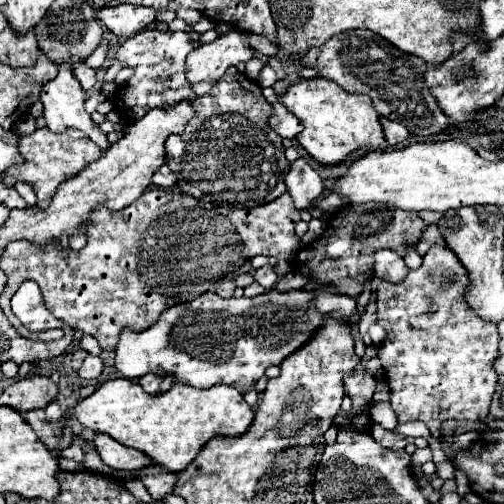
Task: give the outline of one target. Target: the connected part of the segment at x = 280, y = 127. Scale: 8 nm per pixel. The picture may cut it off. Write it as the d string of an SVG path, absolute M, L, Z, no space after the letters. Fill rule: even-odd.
M280 101L272 105L272 115L268 123L280 137L286 137L286 139L294 139L302 131L302 121L294 117Z

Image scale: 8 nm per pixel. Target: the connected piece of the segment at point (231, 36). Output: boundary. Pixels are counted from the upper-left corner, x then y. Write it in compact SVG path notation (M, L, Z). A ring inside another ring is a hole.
M232 29L226 35L218 35L214 43L202 45L188 55L186 77L190 83L218 81L228 67L246 63L252 57L254 51L248 43L248 35Z

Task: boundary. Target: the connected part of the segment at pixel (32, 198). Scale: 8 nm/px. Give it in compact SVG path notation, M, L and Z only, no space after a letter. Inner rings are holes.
M18 181L14 187L18 191L18 193L20 193L20 195L24 198L29 207L36 205L37 199L31 185Z

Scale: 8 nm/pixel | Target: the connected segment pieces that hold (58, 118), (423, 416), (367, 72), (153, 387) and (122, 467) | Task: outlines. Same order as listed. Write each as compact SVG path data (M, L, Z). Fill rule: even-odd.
M62 63L58 67L58 75L52 79L52 81L46 81L42 85L42 91L40 91L40 101L44 105L44 119L46 119L46 127L50 127L54 133L66 129L66 127L72 127L72 129L80 129L84 131L102 151L108 151L108 141L106 141L106 135L94 125L94 121L90 119L90 115L84 111L84 101L86 101L86 93L84 89L80 87L80 81L74 77L74 71L68 63Z
M432 245L424 255L418 269L410 269L402 283L380 281L378 285L378 325L386 331L386 341L380 345L378 359L382 361L386 381L390 385L390 405L398 417L398 423L420 419L428 425L432 437L440 437L440 423L444 419L484 419L496 389L494 359L498 357L500 335L496 323L484 321L466 303L466 289L470 277L446 245Z
M368 29L342 31L324 45L308 49L308 53L302 57L302 65L314 67L320 73L320 77L336 81L346 91L370 95L374 109L382 117L400 121L414 135L428 137L448 129L450 125L448 117L438 107L438 101L426 87L424 81L424 71L428 69L426 61L416 55L402 53L384 37L370 33Z
M150 373L150 375L144 375L138 383L142 385L142 389L144 389L146 393L158 393L158 387L160 387L160 383L162 383L162 377L156 375L156 373Z
M102 433L96 435L94 439L94 445L96 445L96 451L100 455L100 459L116 469L116 471L128 471L128 473L138 473L142 471L144 467L152 465L152 459L148 455L144 455L142 451L138 449L130 449L126 445L120 445L118 441L114 441L112 437L106 437Z

